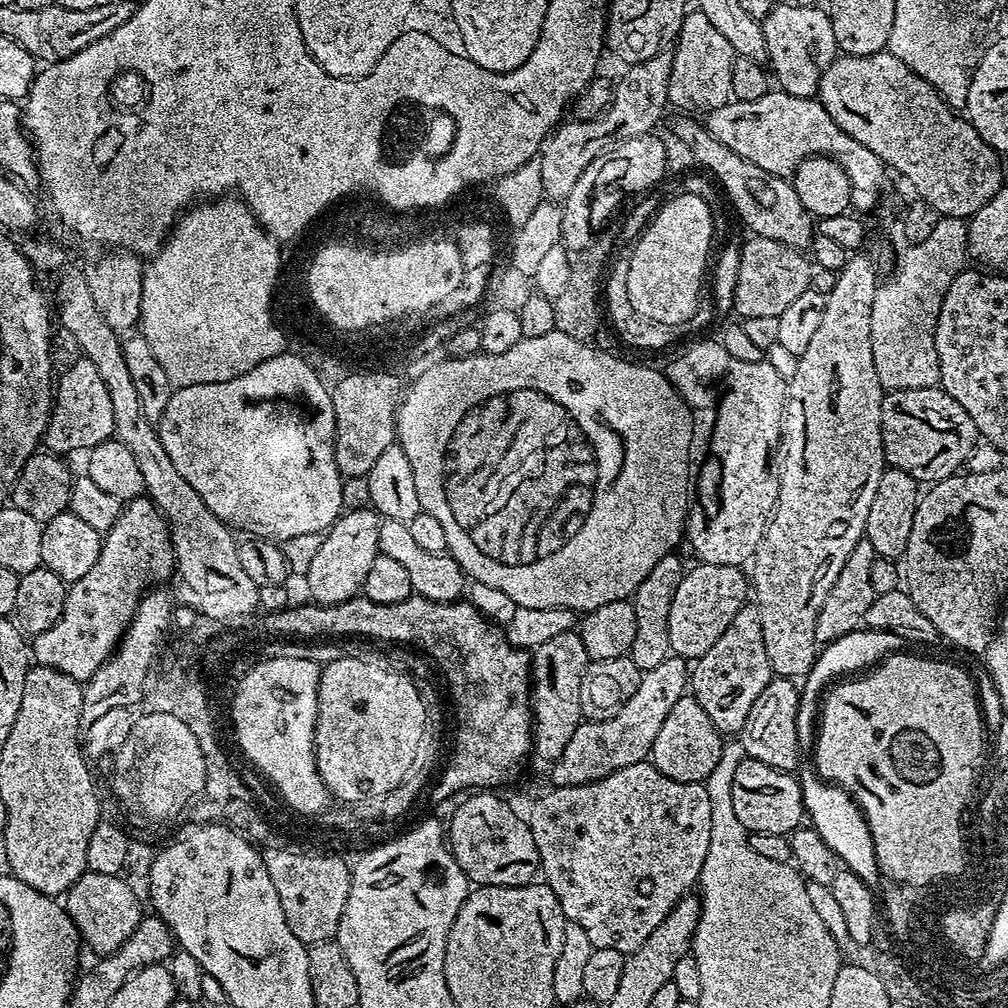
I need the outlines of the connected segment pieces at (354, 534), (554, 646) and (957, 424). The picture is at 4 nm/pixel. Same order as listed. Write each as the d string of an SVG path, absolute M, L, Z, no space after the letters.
M371 507L353 508L325 533L322 547L304 576L313 603L334 605L361 593L374 558L379 555L380 522L381 517Z
M579 631L558 634L532 653L532 752L540 760L555 762L574 730L582 723L582 678L590 663Z
M939 386L885 391L880 425L885 465L906 470L910 478L924 486L957 475L967 465L978 443L974 418Z

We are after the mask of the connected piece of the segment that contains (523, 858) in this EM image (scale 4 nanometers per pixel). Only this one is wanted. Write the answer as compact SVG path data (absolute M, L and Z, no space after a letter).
M492 790L477 791L460 802L452 821L447 821L446 843L469 881L476 886L526 886L533 883L540 872L540 855L527 819L521 813L519 816L500 794Z

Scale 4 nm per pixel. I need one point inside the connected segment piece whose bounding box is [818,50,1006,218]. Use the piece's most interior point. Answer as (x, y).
(877, 99)

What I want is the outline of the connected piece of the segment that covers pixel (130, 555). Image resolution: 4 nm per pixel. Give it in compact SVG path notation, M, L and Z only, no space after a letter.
M141 498L139 500L127 501L127 504L121 511L118 522L114 524L109 532L103 533L102 539L104 541L104 545L98 554L98 562L94 562L94 570L90 570L90 574L86 574L86 578L71 581L62 618L59 620L59 622L57 622L57 624L55 624L54 627L51 627L50 630L46 630L45 632L37 632L31 637L30 652L34 657L35 663L39 665L39 667L57 668L58 671L60 671L62 674L66 674L70 678L74 678L75 680L81 682L87 682L96 675L99 669L103 667L108 660L112 659L113 653L116 651L120 641L124 637L124 633L127 632L132 621L136 619L136 613L142 601L145 599L146 593L149 591L147 588L150 587L151 584L158 583L159 580L166 579L167 576L172 572L172 544L170 541L168 541L168 524L163 520L162 517L160 517L160 515L162 515L161 509L157 507L157 505L153 503L151 499Z

